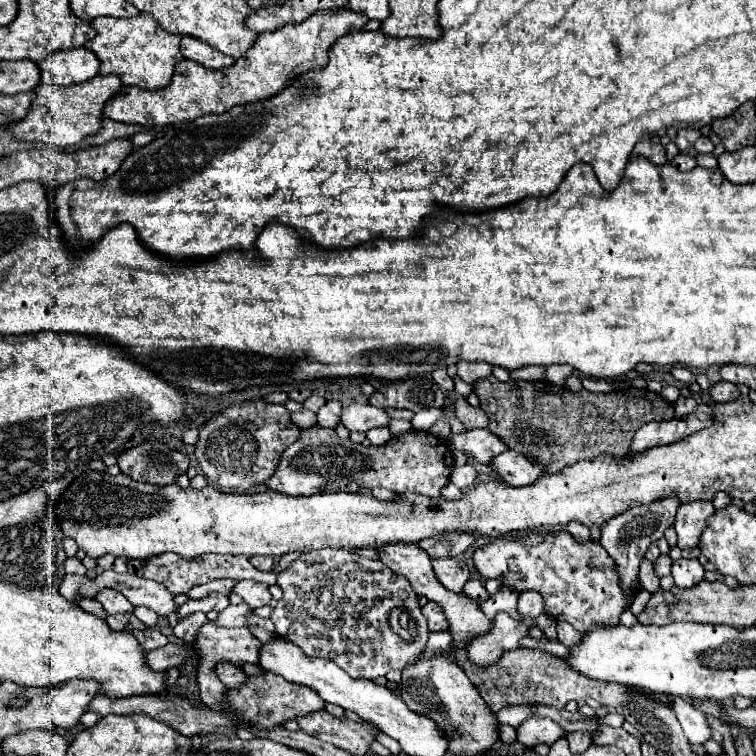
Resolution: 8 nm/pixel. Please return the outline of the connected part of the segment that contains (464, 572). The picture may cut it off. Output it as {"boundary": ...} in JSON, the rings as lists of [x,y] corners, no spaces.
{"boundary":[[[442,558],[442,560],[432,560],[434,572],[438,580],[450,590],[450,592],[462,592],[464,584],[470,578],[470,568],[466,562],[458,558]]]}

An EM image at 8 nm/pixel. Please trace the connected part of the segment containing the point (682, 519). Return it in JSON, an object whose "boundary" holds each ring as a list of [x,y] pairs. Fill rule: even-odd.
{"boundary":[[[696,500],[694,504],[682,504],[674,520],[674,530],[678,534],[678,546],[696,548],[702,532],[708,528],[708,518],[712,514],[714,514],[712,502]]]}

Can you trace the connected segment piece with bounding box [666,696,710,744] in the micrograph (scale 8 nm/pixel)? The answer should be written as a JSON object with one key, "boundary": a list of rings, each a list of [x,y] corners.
{"boundary":[[[666,696],[668,706],[674,710],[678,722],[682,724],[682,730],[686,738],[692,744],[704,744],[710,740],[710,726],[700,710],[696,710],[688,700],[682,700],[680,696]]]}

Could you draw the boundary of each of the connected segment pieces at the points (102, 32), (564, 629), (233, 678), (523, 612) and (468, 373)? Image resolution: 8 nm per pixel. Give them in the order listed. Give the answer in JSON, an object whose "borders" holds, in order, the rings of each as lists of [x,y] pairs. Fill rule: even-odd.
{"borders":[[[[140,14],[138,18],[94,18],[96,38],[88,40],[86,48],[100,60],[100,74],[116,74],[126,86],[140,86],[144,90],[160,90],[172,82],[174,66],[184,60],[180,52],[180,38],[166,32],[150,14]]],[[[558,622],[558,624],[556,624],[556,630],[558,630],[558,642],[562,642],[562,644],[568,646],[568,648],[578,646],[578,642],[582,640],[582,634],[580,634],[578,630],[574,630],[570,624]]],[[[218,664],[216,672],[218,672],[220,682],[226,688],[238,688],[238,684],[244,684],[246,682],[244,670],[240,666],[236,666],[236,664]]],[[[528,590],[520,594],[518,600],[518,612],[520,616],[530,616],[530,618],[538,618],[544,612],[544,600],[542,594],[536,590]]],[[[460,360],[458,362],[458,376],[472,384],[474,380],[478,378],[486,378],[486,376],[492,376],[492,366],[486,364],[486,362],[466,362],[466,360]]]]}

